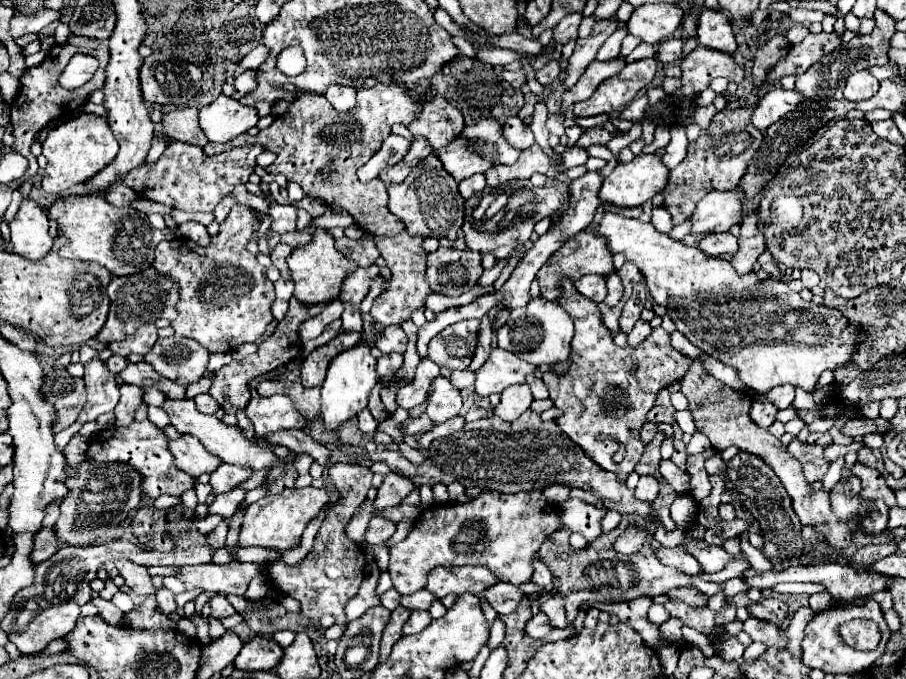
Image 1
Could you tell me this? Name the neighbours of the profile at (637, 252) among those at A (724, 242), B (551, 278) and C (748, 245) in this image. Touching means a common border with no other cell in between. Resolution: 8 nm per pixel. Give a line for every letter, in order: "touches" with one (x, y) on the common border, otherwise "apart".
A: touches (709, 256)
B: touches (606, 242)
C: touches (735, 268)

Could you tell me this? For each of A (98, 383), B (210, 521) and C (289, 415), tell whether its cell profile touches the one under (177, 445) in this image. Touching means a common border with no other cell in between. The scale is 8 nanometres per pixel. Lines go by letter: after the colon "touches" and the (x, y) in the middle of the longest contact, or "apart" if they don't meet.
A: apart
B: apart
C: apart

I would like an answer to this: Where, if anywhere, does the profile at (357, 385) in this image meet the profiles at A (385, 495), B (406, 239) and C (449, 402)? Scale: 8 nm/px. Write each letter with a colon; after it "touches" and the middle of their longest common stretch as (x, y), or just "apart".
A: apart
B: touches (378, 324)
C: apart

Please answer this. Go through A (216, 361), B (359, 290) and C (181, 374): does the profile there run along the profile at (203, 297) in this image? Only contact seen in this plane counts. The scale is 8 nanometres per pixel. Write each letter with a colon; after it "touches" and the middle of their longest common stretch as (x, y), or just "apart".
A: touches (221, 352)
B: apart
C: touches (194, 340)

